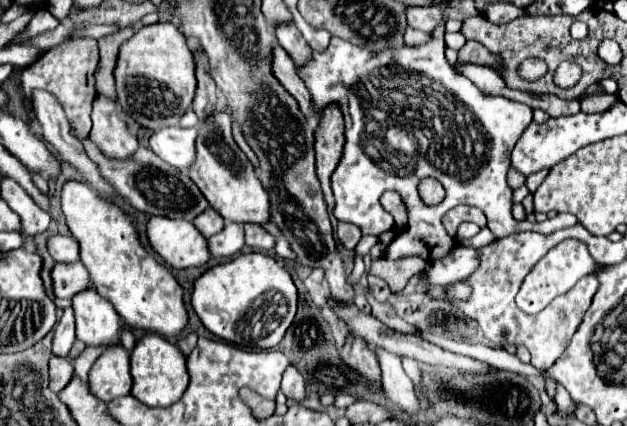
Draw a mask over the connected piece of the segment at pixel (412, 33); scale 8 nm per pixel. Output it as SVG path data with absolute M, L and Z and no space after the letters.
M407 27L403 39L405 39L407 45L413 45L413 43L423 43L423 41L427 41L429 35L427 35L425 31L419 31L419 29L413 29L413 27Z

